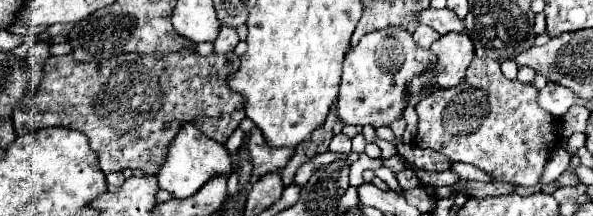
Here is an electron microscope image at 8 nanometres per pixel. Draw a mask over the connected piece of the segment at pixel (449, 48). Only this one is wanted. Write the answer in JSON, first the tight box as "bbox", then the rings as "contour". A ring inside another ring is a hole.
{"bbox":[410,33,474,89],"contour":[[[446,33],[434,45],[432,51],[438,55],[438,65],[410,83],[410,89],[420,89],[432,83],[442,85],[442,89],[454,87],[464,79],[464,73],[474,57],[474,45],[470,37],[462,33]]]}

